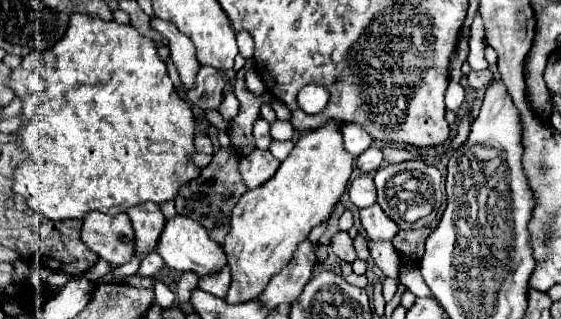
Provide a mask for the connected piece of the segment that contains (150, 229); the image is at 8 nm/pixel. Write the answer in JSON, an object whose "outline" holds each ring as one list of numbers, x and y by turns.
{"outline":[[143,203,137,207,131,207,127,211,133,231,135,231,135,255,151,253,159,241,159,233,163,231,165,217,155,203]]}

